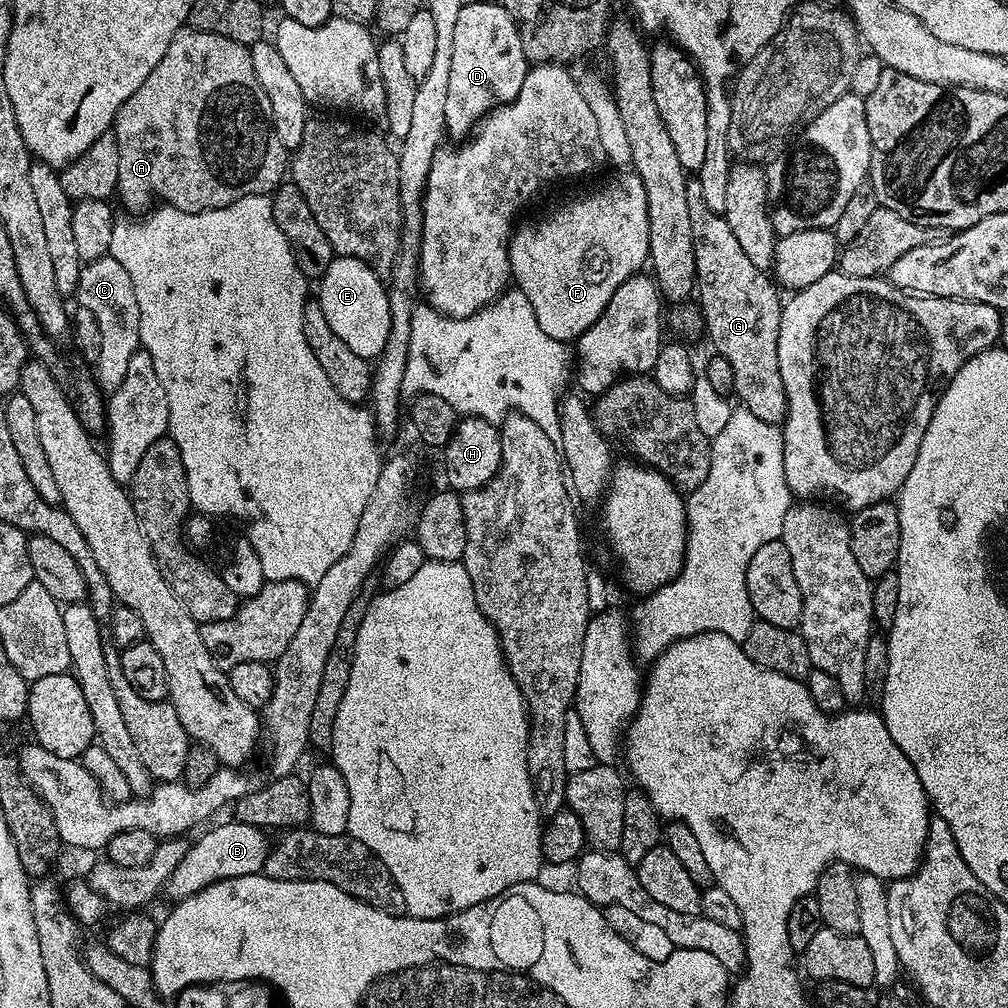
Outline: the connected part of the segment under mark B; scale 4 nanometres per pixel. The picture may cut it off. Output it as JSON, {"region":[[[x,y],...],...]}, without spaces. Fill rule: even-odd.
{"region":[[[231,823],[220,824],[217,828],[202,833],[196,841],[194,839],[191,841],[186,858],[182,858],[178,870],[170,874],[166,885],[167,895],[172,895],[173,901],[179,902],[190,894],[198,894],[198,890],[210,886],[216,880],[263,873],[270,847],[269,833],[263,828],[255,828],[249,824]]]}

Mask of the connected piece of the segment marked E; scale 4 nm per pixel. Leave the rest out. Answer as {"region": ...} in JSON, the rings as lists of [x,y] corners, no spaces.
{"region":[[[333,255],[330,266],[326,266],[326,274],[318,277],[318,284],[318,303],[322,306],[322,318],[326,318],[326,326],[330,326],[330,330],[334,330],[334,334],[338,334],[338,338],[342,338],[342,343],[349,350],[354,350],[358,358],[369,362],[375,361],[386,346],[386,338],[390,338],[390,298],[385,281],[378,274],[374,274],[374,270],[366,266],[366,262],[349,256]]]}

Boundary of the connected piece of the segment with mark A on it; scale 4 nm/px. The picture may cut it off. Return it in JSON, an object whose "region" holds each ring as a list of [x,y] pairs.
{"region":[[[191,26],[182,27],[178,30],[178,34],[174,34],[170,47],[166,49],[166,54],[162,54],[162,62],[158,62],[158,66],[150,70],[146,82],[142,82],[142,86],[138,86],[138,90],[134,90],[134,94],[130,94],[126,102],[122,102],[116,115],[114,135],[118,142],[116,196],[132,211],[129,212],[132,214],[147,213],[157,202],[163,202],[183,212],[205,212],[211,208],[225,208],[228,204],[238,202],[238,198],[266,196],[280,187],[290,164],[289,149],[284,148],[282,142],[279,141],[278,134],[275,133],[270,100],[262,86],[259,85],[249,49],[230,38],[222,38],[222,34],[210,34]]]}

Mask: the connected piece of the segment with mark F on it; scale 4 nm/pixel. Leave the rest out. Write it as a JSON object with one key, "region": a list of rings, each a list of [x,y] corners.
{"region":[[[632,170],[562,205],[557,212],[550,213],[537,224],[517,227],[508,241],[511,279],[515,287],[526,294],[530,306],[534,306],[534,318],[538,318],[538,326],[542,326],[544,333],[565,342],[577,341],[584,331],[597,322],[618,286],[649,263],[649,250],[650,218],[646,206],[646,186],[642,186],[642,178]]]}

